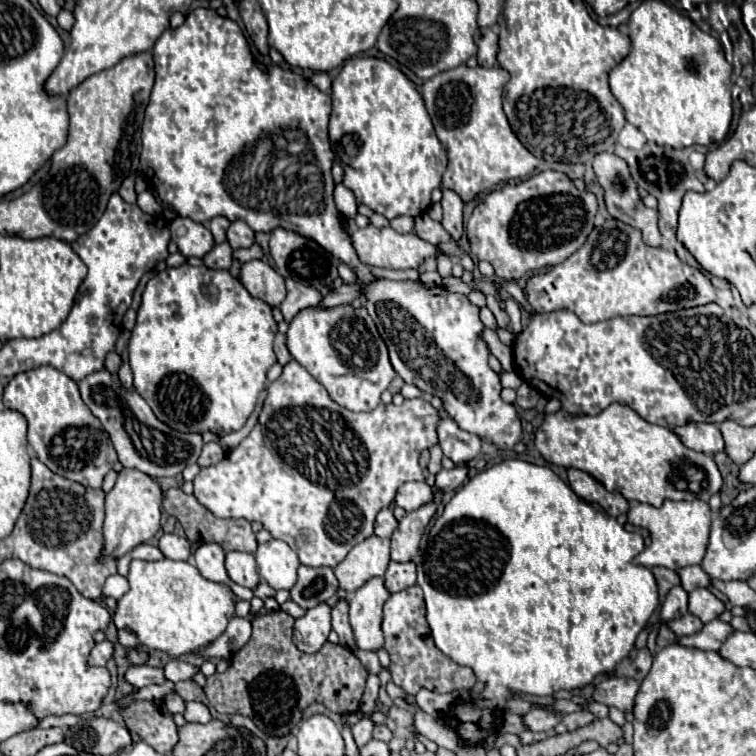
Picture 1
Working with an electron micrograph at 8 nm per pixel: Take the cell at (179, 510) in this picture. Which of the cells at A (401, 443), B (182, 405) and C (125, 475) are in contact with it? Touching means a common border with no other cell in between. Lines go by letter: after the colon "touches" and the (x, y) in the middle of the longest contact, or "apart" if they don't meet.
A: touches (217, 515)
B: apart
C: touches (161, 499)

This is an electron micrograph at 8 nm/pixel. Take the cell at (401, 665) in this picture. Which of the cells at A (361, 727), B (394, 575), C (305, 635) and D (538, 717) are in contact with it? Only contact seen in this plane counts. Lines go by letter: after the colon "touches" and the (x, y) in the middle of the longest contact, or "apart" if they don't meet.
A: apart
B: touches (403, 588)
C: apart
D: apart

